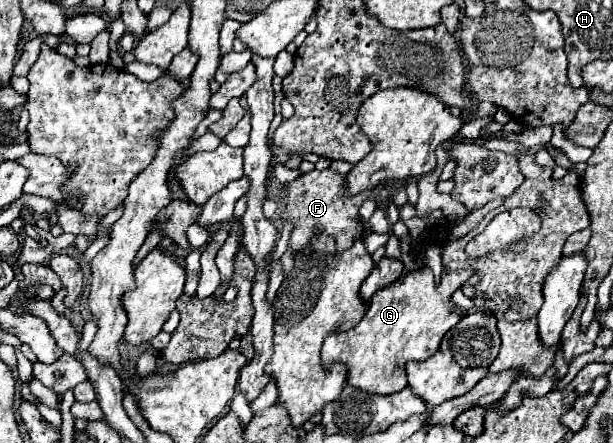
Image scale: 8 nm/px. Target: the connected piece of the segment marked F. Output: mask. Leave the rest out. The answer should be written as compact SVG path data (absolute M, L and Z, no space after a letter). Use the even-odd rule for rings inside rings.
M323 169L323 171L309 171L299 175L295 181L285 185L285 193L287 193L287 203L283 209L283 223L289 221L293 225L291 231L291 239L289 239L289 249L293 251L293 255L297 255L299 251L303 251L303 247L307 247L309 239L315 235L315 229L321 229L323 233L331 235L335 239L335 249L345 251L347 247L351 247L355 243L355 239L361 239L361 235L365 233L365 225L359 217L359 207L365 199L369 199L369 191L363 191L359 195L347 197L343 193L343 175L331 171L331 169Z

